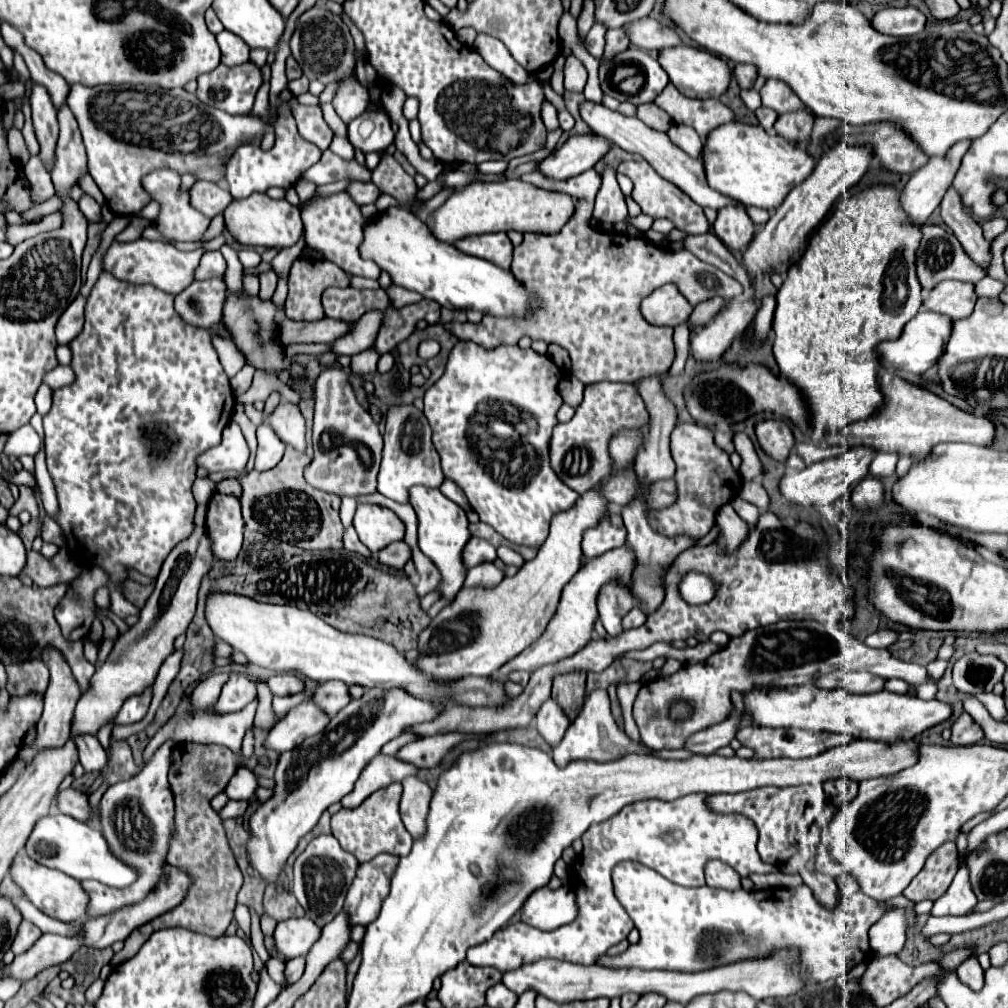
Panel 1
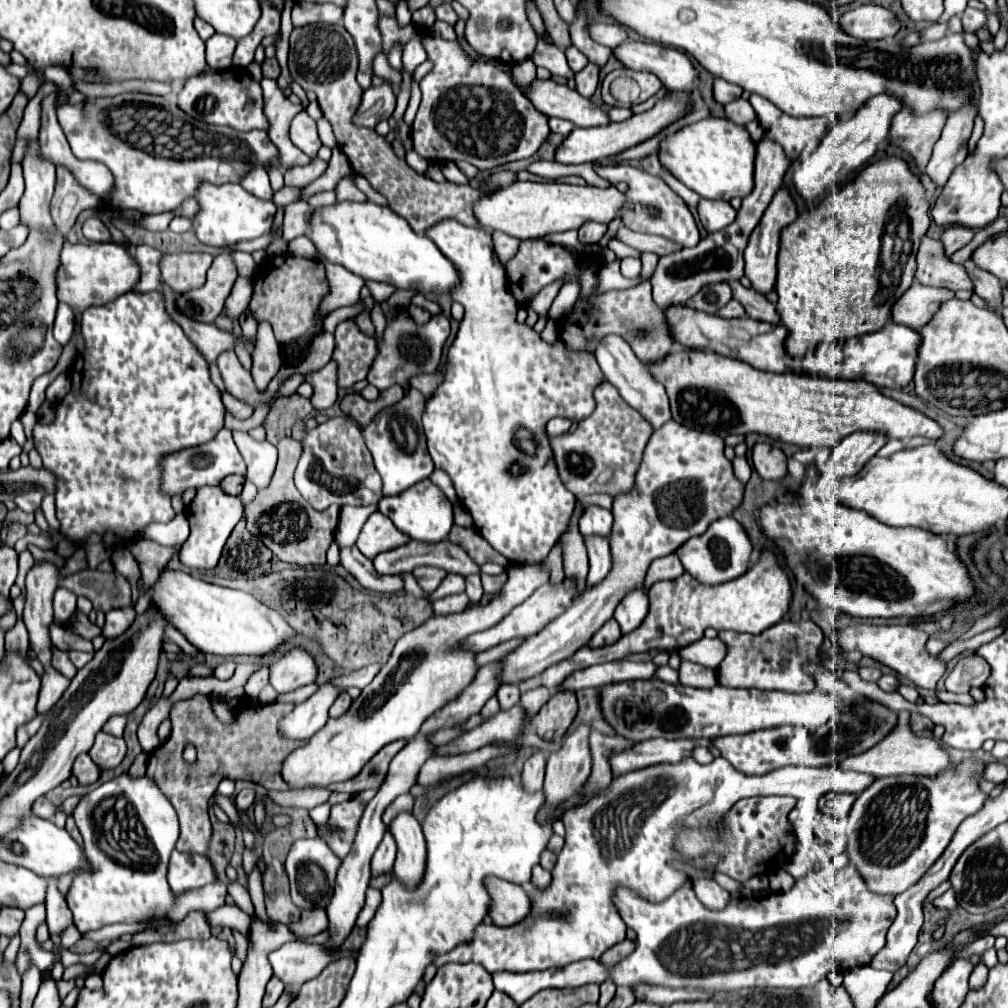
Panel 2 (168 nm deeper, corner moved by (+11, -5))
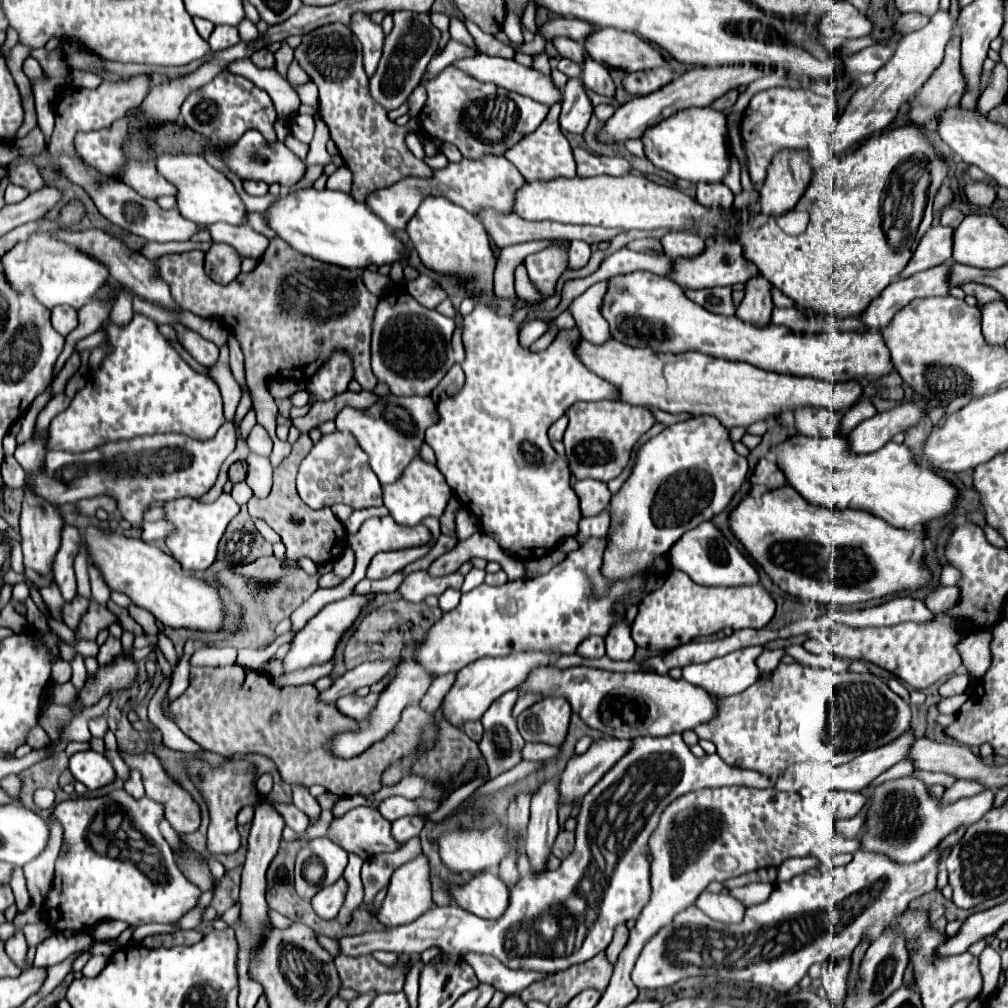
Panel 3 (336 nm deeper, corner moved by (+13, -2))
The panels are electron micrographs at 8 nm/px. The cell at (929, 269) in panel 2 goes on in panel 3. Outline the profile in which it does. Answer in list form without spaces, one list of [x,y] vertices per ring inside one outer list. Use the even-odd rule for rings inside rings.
[[[964,284],[964,286],[962,286],[962,290],[964,290],[966,294],[974,296],[974,298],[978,300],[978,304],[976,304],[978,308],[982,308],[984,304],[996,302],[996,300],[1002,300],[1002,302],[1006,302],[1006,300],[1004,300],[1004,296],[1002,296],[1000,292],[996,292],[996,290],[988,288],[988,286],[982,286],[982,284]]]

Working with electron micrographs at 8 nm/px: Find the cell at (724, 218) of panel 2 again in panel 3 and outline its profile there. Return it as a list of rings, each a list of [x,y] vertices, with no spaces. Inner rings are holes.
[[[700,182],[696,184],[698,192],[696,192],[696,198],[700,200],[700,204],[704,206],[722,206],[722,208],[730,208],[732,206],[732,200],[734,200],[734,194],[730,192],[730,188],[722,182],[716,182],[716,184],[706,184],[706,182]]]

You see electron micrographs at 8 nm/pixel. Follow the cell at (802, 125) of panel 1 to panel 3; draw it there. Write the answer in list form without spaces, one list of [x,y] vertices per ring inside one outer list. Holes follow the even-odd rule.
[[[726,238],[726,240],[706,240],[706,250],[696,258],[676,258],[676,266],[670,278],[680,286],[696,290],[696,288],[712,288],[712,286],[734,286],[738,282],[746,284],[758,274],[760,270],[750,260],[742,258],[742,252],[738,250],[738,242]]]

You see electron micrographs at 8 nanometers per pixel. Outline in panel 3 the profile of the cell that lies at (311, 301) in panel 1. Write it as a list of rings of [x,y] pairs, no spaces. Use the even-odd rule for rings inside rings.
[[[280,238],[270,240],[260,264],[252,272],[238,276],[238,286],[220,286],[210,280],[204,272],[204,252],[200,250],[166,254],[158,260],[160,278],[168,284],[172,300],[182,310],[224,322],[240,342],[258,424],[262,424],[274,440],[270,454],[274,468],[288,458],[290,444],[276,438],[278,408],[274,398],[266,392],[268,378],[282,376],[306,382],[332,358],[332,352],[348,352],[352,356],[354,380],[370,392],[378,384],[370,368],[370,332],[378,296],[364,286],[356,268],[324,264],[288,248]]]

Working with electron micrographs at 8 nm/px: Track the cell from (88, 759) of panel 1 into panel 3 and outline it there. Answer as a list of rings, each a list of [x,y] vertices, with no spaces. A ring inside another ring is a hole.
[[[92,750],[78,752],[70,758],[70,772],[88,790],[98,790],[116,780],[116,772],[108,762],[108,758]]]

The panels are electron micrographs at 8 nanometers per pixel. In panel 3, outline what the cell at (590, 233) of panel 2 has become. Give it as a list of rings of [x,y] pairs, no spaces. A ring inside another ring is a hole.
[[[574,240],[574,242],[570,244],[568,268],[570,268],[570,270],[580,270],[582,266],[586,266],[588,258],[590,258],[590,244],[580,242],[580,240]]]

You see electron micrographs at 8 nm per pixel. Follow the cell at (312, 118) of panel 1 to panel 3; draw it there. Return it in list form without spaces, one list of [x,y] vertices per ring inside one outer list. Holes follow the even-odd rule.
[[[298,114],[298,116],[294,116],[290,130],[292,130],[292,136],[296,136],[300,142],[310,144],[312,136],[314,136],[314,118],[308,114]]]

